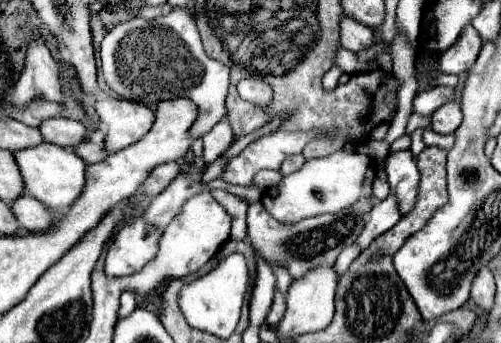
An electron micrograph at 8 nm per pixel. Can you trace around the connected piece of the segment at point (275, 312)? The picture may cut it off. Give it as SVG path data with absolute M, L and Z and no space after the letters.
M276 292L274 304L272 304L272 308L270 308L268 316L266 316L266 322L268 322L270 326L276 326L276 324L282 320L282 302L284 302L284 294Z

